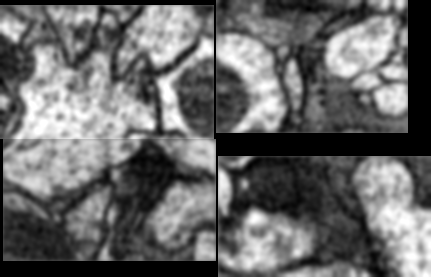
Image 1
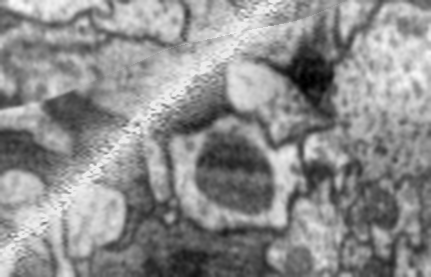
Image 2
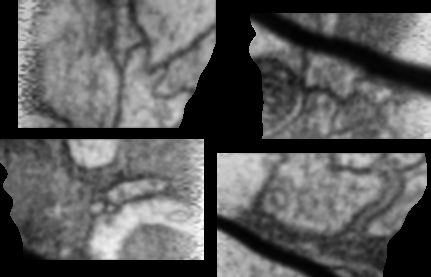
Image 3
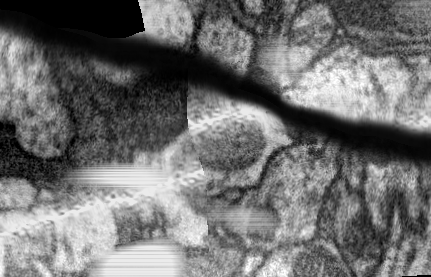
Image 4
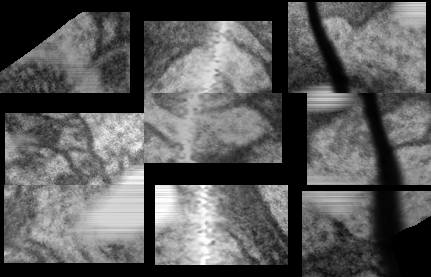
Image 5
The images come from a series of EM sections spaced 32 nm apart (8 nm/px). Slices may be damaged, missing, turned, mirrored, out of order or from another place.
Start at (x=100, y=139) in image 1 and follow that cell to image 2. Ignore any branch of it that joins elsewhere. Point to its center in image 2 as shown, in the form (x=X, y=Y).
(x=398, y=108)

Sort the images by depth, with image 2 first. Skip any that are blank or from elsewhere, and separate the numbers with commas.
2, 3, 4, 5, 1

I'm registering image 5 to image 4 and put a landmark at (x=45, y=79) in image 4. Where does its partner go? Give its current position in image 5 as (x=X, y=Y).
(x=352, y=68)

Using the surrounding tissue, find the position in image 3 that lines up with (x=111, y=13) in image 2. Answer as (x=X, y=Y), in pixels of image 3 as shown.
(x=144, y=71)

